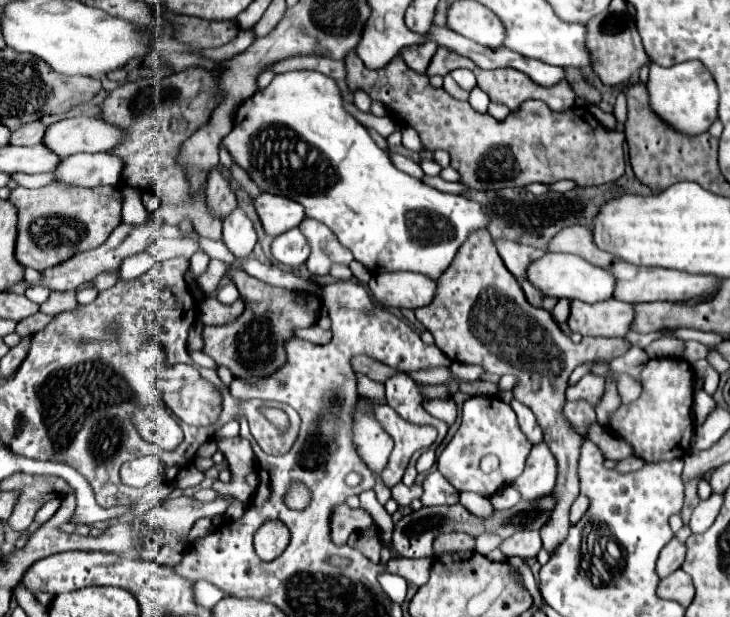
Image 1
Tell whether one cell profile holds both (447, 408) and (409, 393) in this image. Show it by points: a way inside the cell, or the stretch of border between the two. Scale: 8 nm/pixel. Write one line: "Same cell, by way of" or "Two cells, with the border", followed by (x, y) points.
Two cells, with the border (425, 400), (422, 402), (422, 408), (434, 418), (443, 420), (449, 425)

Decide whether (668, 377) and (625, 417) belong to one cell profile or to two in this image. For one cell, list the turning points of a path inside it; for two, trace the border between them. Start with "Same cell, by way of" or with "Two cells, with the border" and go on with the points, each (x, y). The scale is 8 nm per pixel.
Same cell, by way of (659, 411)

